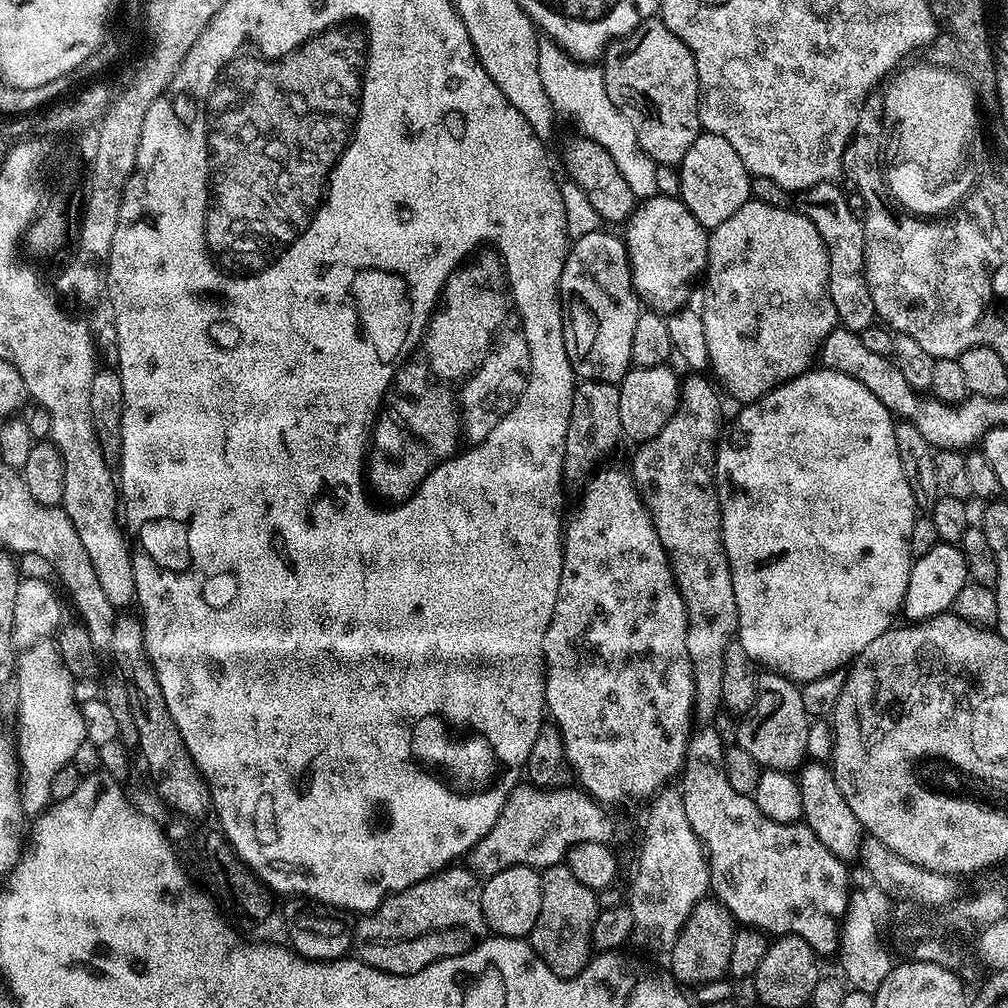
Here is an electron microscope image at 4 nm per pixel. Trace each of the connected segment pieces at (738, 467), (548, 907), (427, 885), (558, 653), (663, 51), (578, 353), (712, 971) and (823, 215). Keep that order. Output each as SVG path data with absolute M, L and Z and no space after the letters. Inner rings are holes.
M816 366L792 380L787 380L784 384L777 384L775 388L770 389L760 399L745 403L741 412L730 420L726 431L721 435L716 446L716 497L720 503L720 533L724 539L726 558L734 582L734 602L738 606L738 639L757 665L773 672L779 672L780 675L797 682L822 678L822 674L830 674L834 670L851 665L852 661L856 659L856 655L862 650L866 650L866 646L870 646L870 642L874 642L874 638L878 638L883 632L893 627L895 620L892 619L898 616L898 613L903 609L906 586L910 582L910 570L914 563L914 557L910 550L910 530L914 530L914 522L918 515L915 496L911 492L910 483L907 482L902 464L899 462L898 447L895 445L896 423L897 421L892 413L886 410L886 406L882 406L882 402L878 402L878 398L874 398L874 394L870 394L870 390L866 390L866 386L862 386L862 382L858 382L841 372Z
M561 862L540 872L542 882L542 910L538 910L538 922L534 922L530 943L538 958L564 980L577 976L588 965L593 955L592 927L602 907L597 893L582 886L578 878Z
M449 866L406 890L388 896L373 912L361 915L354 924L354 952L359 959L380 972L399 976L418 974L442 958L450 958L470 950L485 939L488 923L482 914L481 877L467 866Z
M604 468L601 472L593 471L587 477L588 485L584 488L584 493L580 496L580 501L576 504L576 509L567 517L564 526L564 561L562 562L562 578L558 582L558 598L554 602L554 614L550 618L550 626L546 626L546 638L544 639L544 703L546 705L547 715L550 717L551 723L560 732L560 737L564 743L564 753L568 759L568 764L572 767L572 774L575 783L579 785L583 791L587 792L597 804L605 806L613 806L612 804L624 804L627 800L645 800L651 801L653 797L660 792L672 779L681 775L684 767L684 759L686 758L686 750L688 749L688 741L692 738L694 725L692 725L692 716L694 717L694 709L696 706L696 682L692 673L692 658L688 653L688 611L684 605L684 599L680 593L680 587L676 585L676 575L672 572L672 563L668 560L666 550L662 546L662 542L658 538L658 530L654 526L652 516L648 513L648 507L644 504L644 500L640 497L640 491L636 489L631 475L627 471L624 472L620 468Z
M659 18L641 20L634 30L630 30L625 36L619 36L604 49L602 67L606 94L610 102L614 102L614 106L618 106L618 110L622 110L626 118L630 118L642 150L646 150L646 154L656 165L679 166L682 158L686 158L686 150L694 146L694 138L698 138L702 131L698 70L694 66L694 54L690 54L686 42L682 42L678 34L670 34L668 27Z
M601 230L594 234L586 234L586 238L578 238L572 240L570 246L573 248L580 248L580 252L573 252L569 247L568 257L564 263L564 269L562 270L562 278L560 279L560 303L564 309L566 317L566 331L564 333L564 341L566 342L566 350L568 351L568 357L572 363L572 371L576 373L580 380L601 380L602 382L610 382L614 385L619 385L621 380L629 369L633 367L632 355L630 354L630 345L632 339L634 339L634 326L638 322L642 311L642 300L636 291L635 284L632 283L632 273L634 271L634 265L630 259L630 249L623 239L620 240L612 232L607 230ZM596 244L604 244L604 248L608 248L608 252L604 252L604 256L608 256L608 260L584 260L584 256L580 256L580 252L584 252L584 248L596 248Z
M715 898L701 900L689 914L684 928L671 948L671 975L677 981L685 985L689 984L688 986L705 984L710 980L725 979L730 962L730 946L734 942L735 933L733 918L719 900Z
M827 180L799 193L798 210L822 234L822 242L828 251L828 289L834 302L836 319L851 332L861 332L877 323L874 298L870 298L868 283L864 277L864 226L859 215L852 213L839 183Z

